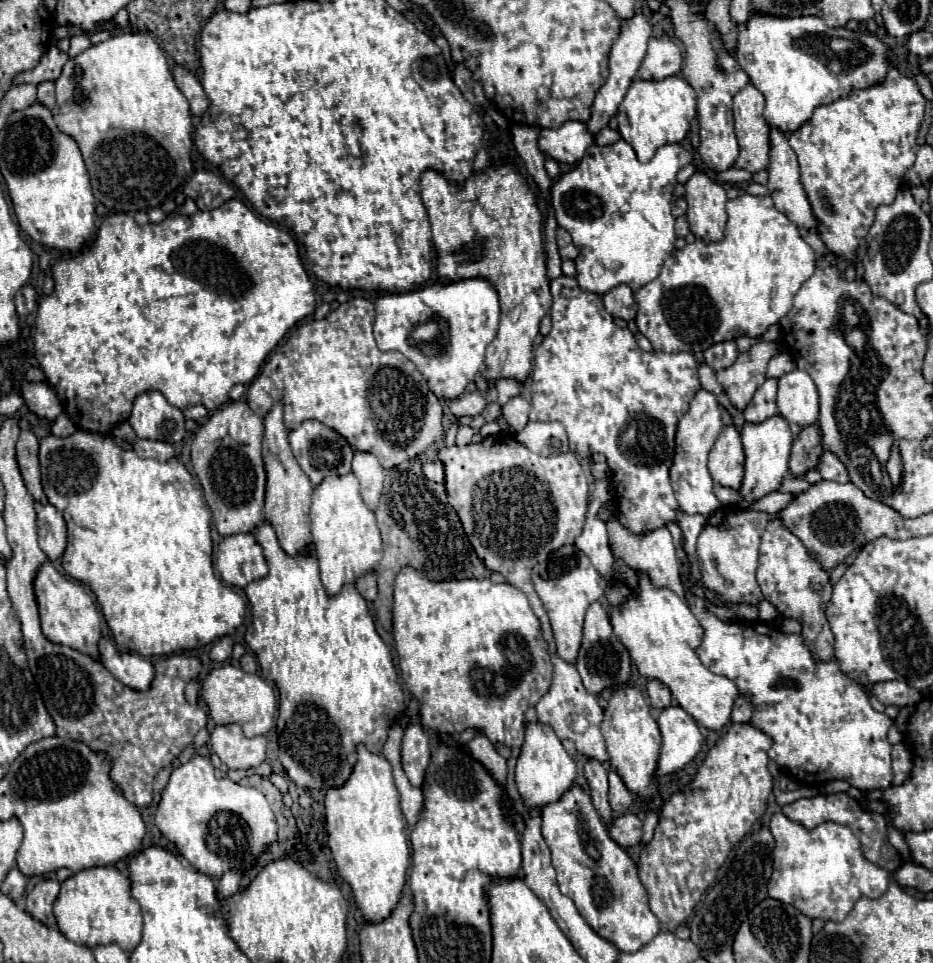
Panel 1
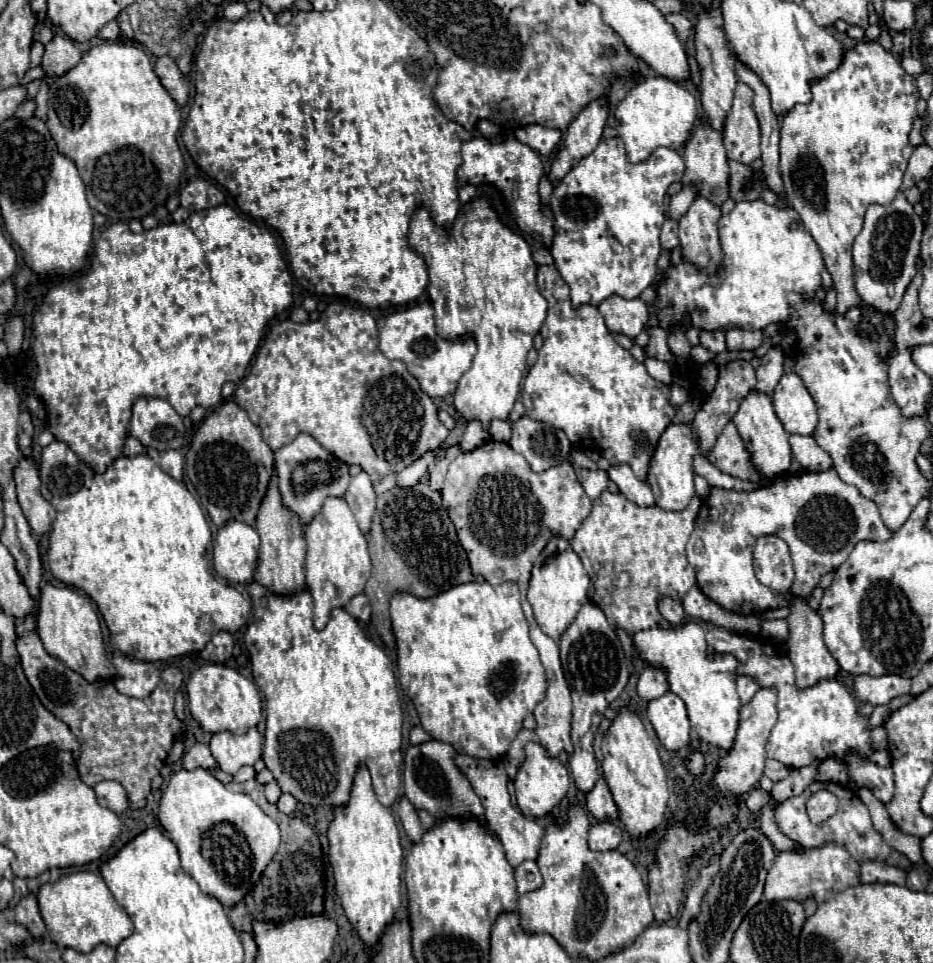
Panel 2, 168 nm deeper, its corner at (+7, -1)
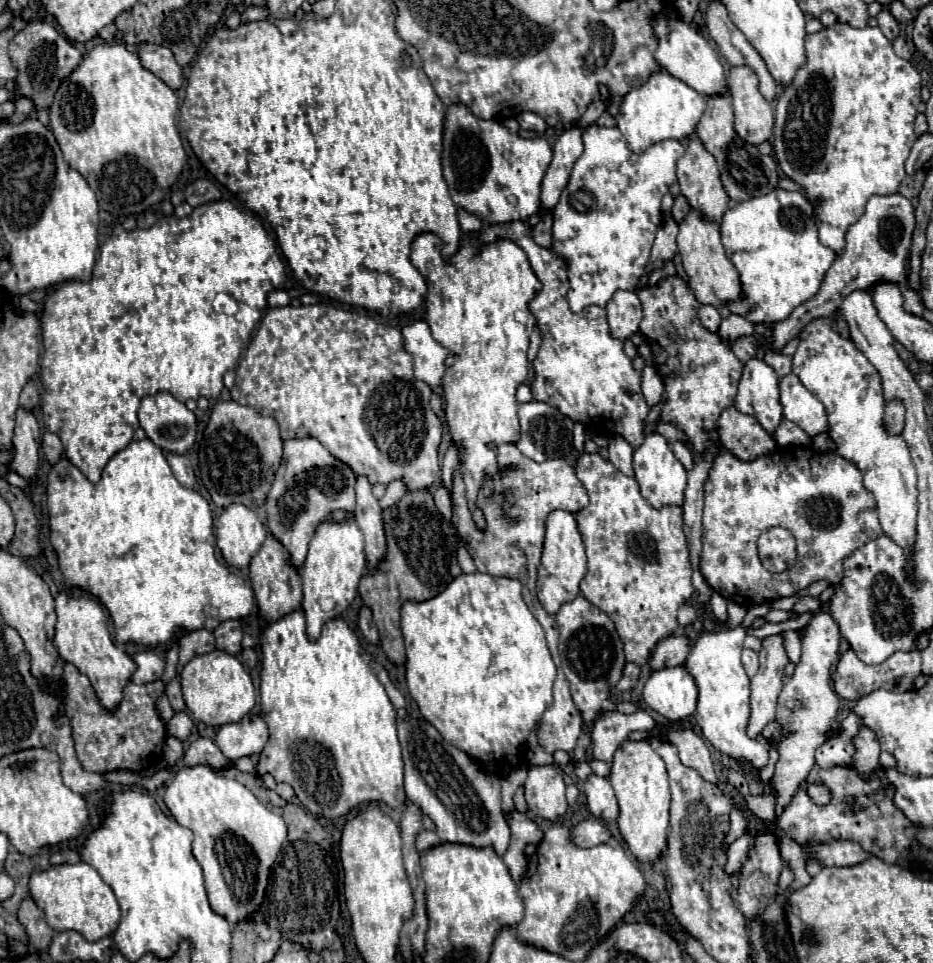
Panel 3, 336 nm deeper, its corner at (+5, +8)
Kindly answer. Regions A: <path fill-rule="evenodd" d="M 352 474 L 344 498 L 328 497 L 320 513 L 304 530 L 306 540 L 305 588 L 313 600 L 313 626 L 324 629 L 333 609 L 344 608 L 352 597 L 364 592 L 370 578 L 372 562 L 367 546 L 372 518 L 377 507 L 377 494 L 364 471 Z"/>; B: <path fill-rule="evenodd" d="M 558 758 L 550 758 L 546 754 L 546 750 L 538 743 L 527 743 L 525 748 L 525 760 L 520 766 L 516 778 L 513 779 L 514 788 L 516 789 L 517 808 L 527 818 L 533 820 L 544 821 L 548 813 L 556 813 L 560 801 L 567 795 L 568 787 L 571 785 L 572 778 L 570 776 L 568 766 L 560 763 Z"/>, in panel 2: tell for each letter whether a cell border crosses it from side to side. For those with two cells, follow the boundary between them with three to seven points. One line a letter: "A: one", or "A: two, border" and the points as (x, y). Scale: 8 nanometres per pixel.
A: two, border (344, 498), (345, 503), (354, 515), (357, 525), (366, 535)
B: one

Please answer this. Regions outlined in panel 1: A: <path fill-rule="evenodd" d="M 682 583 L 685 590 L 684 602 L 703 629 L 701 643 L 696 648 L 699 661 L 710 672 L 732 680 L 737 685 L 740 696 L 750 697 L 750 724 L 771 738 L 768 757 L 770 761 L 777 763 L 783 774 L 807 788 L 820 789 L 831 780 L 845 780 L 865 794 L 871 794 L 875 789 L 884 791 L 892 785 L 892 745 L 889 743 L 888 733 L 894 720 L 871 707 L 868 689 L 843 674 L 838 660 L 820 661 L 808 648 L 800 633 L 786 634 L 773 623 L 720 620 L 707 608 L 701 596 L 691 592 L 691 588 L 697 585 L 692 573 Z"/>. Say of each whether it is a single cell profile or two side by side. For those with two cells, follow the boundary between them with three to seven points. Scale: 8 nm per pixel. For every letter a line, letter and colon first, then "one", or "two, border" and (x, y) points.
A: one

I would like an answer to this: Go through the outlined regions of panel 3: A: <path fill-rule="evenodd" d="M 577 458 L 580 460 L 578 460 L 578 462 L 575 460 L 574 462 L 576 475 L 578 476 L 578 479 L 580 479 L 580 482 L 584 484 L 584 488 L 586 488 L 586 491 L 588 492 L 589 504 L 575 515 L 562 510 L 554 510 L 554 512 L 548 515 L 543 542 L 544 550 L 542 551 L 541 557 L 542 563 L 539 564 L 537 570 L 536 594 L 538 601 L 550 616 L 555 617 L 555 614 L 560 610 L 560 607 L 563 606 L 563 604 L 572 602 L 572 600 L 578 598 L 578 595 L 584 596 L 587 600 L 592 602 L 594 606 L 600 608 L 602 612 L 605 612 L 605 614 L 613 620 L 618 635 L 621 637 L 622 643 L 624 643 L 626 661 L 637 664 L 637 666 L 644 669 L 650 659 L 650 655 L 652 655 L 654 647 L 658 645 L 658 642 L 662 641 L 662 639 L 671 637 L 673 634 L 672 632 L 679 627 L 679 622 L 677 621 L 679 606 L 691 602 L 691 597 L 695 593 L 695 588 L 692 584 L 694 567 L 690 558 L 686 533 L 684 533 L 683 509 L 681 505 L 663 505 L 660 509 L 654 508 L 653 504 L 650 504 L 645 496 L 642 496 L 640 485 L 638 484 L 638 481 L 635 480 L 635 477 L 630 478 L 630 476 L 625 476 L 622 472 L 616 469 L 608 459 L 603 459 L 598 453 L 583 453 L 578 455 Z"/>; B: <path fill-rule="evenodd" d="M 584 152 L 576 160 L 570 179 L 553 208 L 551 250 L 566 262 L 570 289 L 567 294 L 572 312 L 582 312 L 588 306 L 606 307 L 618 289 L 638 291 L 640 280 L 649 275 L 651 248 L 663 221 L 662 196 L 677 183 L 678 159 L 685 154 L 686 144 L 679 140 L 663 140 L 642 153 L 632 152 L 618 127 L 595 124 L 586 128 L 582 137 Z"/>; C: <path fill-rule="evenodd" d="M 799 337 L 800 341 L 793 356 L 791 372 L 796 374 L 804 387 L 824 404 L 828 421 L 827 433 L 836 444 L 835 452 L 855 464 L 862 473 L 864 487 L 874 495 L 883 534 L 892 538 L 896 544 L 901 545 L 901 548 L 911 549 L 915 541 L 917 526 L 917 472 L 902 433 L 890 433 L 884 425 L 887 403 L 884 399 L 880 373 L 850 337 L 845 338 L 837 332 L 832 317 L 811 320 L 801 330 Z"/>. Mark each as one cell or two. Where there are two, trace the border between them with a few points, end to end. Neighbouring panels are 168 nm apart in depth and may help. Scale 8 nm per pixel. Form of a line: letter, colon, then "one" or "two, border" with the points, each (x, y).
A: two, border (575, 515), (576, 529), (581, 537), (586, 556), (586, 570), (579, 581), (580, 594)
B: one
C: one

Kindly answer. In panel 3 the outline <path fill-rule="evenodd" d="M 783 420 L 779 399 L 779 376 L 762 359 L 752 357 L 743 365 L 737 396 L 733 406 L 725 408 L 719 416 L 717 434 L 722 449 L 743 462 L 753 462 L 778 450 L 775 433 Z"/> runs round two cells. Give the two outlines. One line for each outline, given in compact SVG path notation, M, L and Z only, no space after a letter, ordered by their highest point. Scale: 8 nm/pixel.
M752 357L743 365L734 407L757 420L762 429L775 437L783 420L779 399L779 376L762 359Z
M725 408L719 416L717 434L722 449L743 462L753 462L778 450L775 437L766 433L757 420L737 408Z

